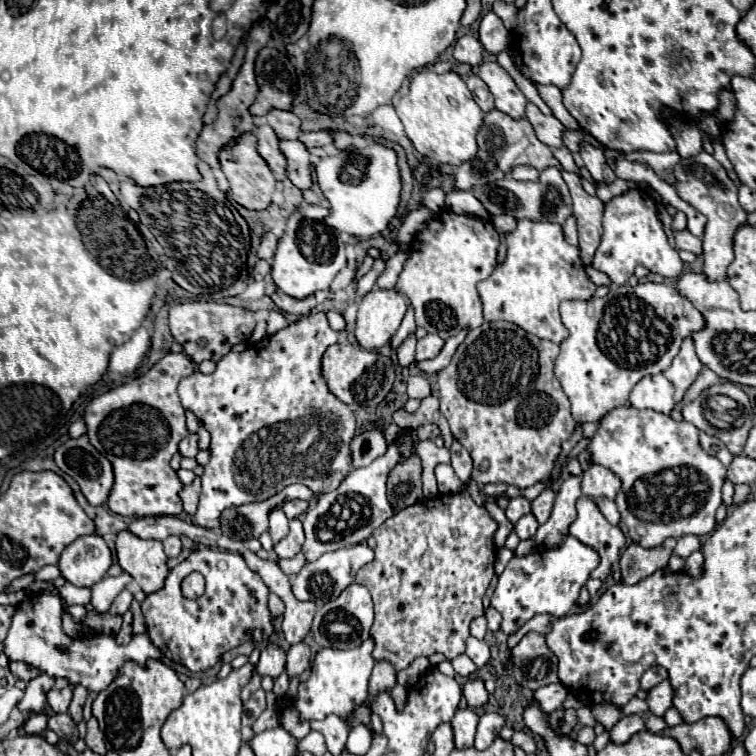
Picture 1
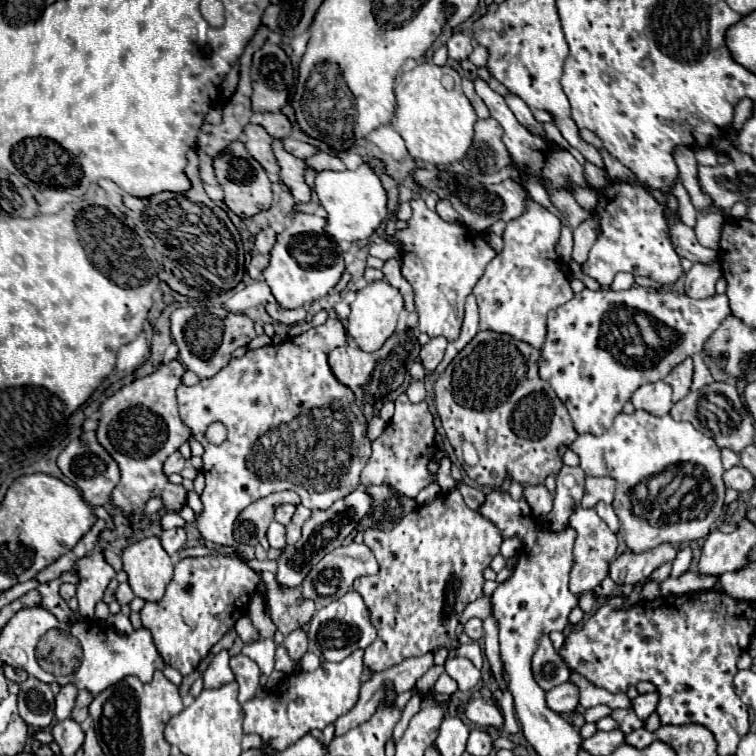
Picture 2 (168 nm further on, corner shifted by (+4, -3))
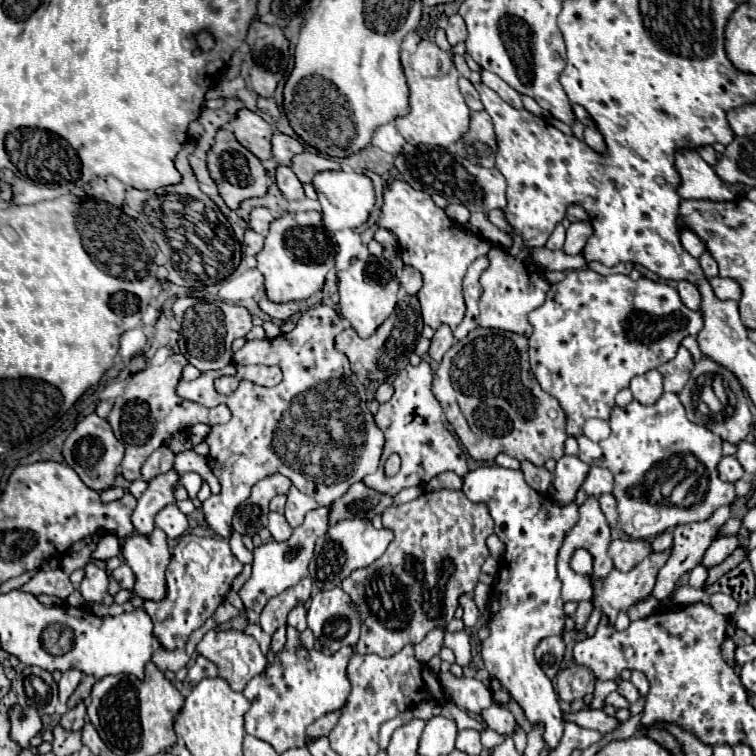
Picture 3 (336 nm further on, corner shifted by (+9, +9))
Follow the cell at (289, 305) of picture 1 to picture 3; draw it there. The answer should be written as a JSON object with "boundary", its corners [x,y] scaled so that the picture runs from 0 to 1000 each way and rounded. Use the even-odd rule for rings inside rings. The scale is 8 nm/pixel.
{"boundary":[[[344,394],[341,405],[347,407],[347,413],[352,413],[357,421],[362,423],[381,423],[384,418],[389,418],[394,413],[394,399],[376,399],[376,402],[365,402],[354,394]]]}

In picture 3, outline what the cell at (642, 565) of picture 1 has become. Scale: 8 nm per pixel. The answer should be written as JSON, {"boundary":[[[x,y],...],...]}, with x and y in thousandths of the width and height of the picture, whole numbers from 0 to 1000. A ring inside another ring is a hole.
{"boundary":[[[810,714],[807,720],[807,738],[812,751],[820,757],[836,754],[862,730],[862,720],[857,714]]]}

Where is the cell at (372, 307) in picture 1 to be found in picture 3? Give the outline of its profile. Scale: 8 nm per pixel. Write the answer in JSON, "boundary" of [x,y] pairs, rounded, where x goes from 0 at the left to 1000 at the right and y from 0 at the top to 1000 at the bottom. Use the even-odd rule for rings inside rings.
{"boundary":[[[487,339],[484,344],[474,341],[447,362],[450,415],[466,429],[466,434],[474,439],[476,447],[487,447],[521,413],[521,405],[526,399],[526,381],[529,376],[524,362],[513,357],[513,352],[503,349],[500,341],[495,339]]]}

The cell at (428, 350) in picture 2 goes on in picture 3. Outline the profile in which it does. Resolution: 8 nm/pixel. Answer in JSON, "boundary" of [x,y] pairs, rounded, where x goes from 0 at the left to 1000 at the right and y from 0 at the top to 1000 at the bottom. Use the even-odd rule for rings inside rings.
{"boundary":[[[587,429],[587,431],[582,431],[582,434],[574,439],[574,444],[571,444],[571,450],[569,450],[566,471],[569,471],[571,476],[582,479],[582,476],[585,476],[585,471],[587,471],[587,466],[590,466],[598,455],[601,455],[598,437]]]}

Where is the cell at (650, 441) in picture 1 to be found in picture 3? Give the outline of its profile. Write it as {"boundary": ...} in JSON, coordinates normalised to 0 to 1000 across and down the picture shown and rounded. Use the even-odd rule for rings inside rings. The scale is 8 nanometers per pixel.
{"boundary":[[[876,521],[868,534],[852,537],[844,529],[836,529],[828,537],[812,537],[807,556],[810,571],[802,582],[783,585],[772,574],[765,577],[765,606],[778,616],[796,616],[812,627],[812,659],[817,664],[820,698],[833,712],[865,712],[881,701],[889,701],[899,693],[929,690],[950,669],[968,667],[974,659],[971,640],[955,638],[950,632],[950,611],[955,606],[955,579],[942,574],[937,566],[915,561],[907,553],[905,537],[897,529],[897,521]]]}

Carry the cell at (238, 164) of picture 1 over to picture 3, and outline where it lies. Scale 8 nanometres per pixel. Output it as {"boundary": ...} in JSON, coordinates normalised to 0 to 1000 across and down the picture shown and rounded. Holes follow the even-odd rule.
{"boundary":[[[291,169],[286,175],[286,188],[283,193],[275,198],[275,225],[288,246],[288,254],[294,259],[294,265],[299,267],[302,275],[315,278],[317,267],[328,265],[328,262],[341,262],[349,259],[354,254],[354,230],[349,225],[349,220],[344,217],[344,212],[325,198],[310,180],[307,172]]]}

